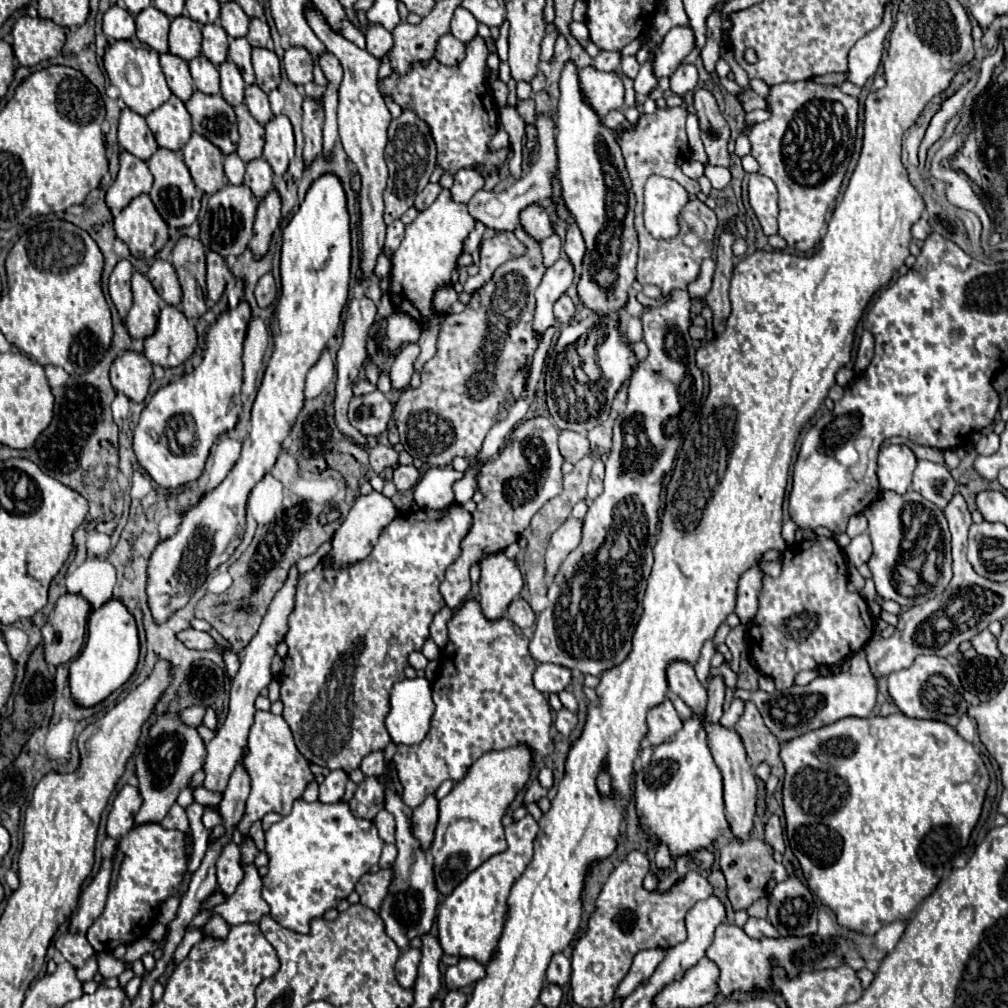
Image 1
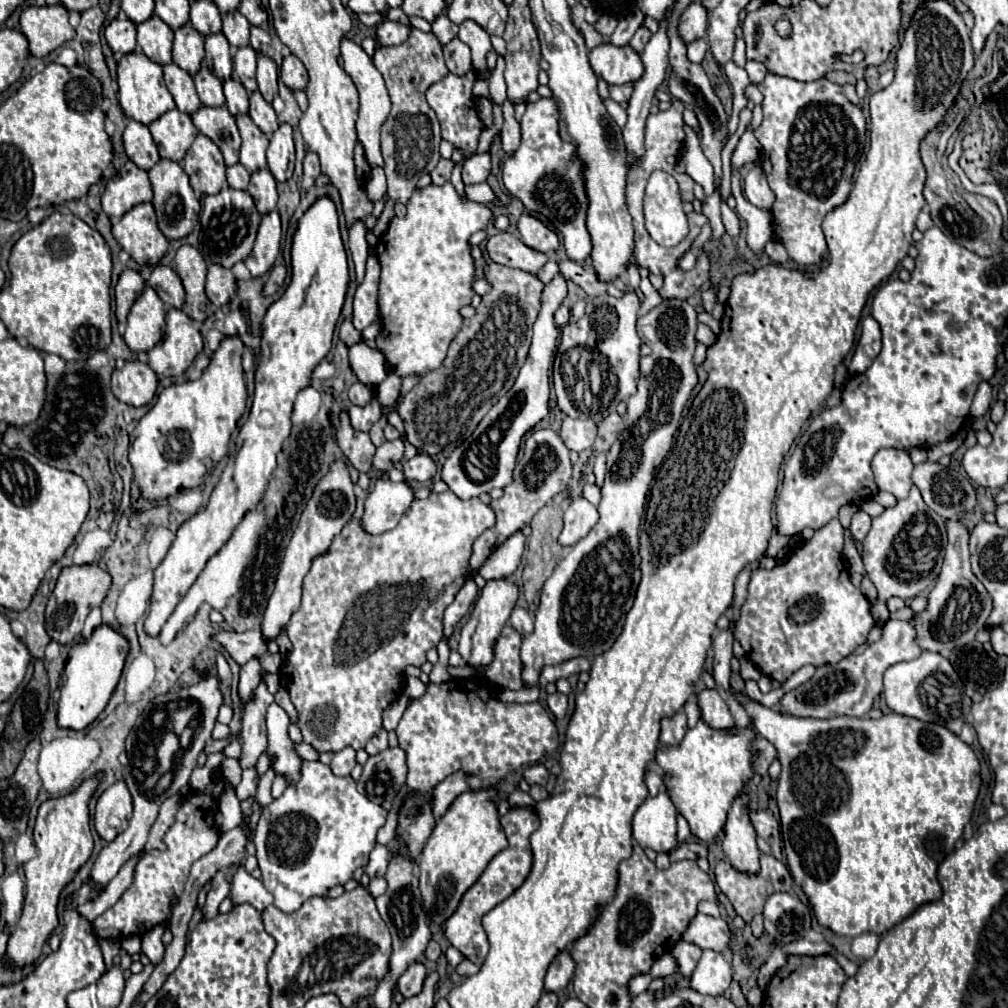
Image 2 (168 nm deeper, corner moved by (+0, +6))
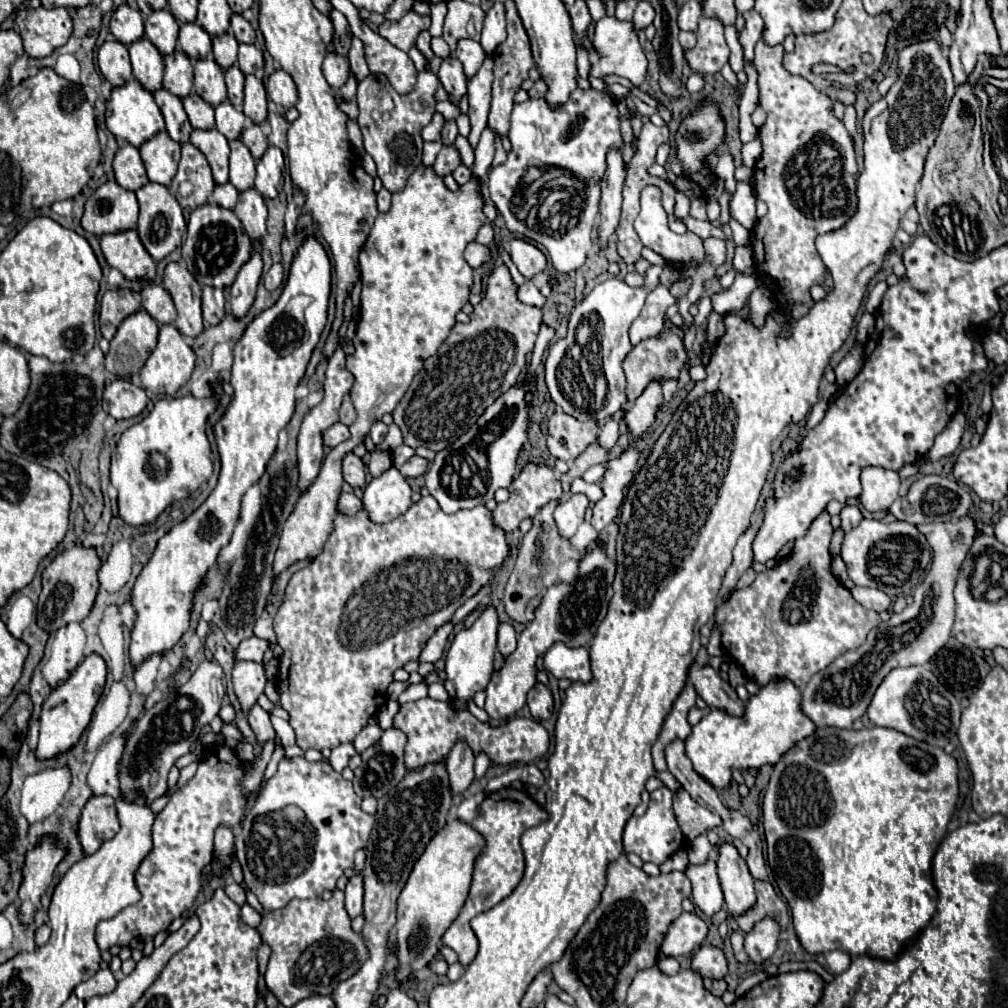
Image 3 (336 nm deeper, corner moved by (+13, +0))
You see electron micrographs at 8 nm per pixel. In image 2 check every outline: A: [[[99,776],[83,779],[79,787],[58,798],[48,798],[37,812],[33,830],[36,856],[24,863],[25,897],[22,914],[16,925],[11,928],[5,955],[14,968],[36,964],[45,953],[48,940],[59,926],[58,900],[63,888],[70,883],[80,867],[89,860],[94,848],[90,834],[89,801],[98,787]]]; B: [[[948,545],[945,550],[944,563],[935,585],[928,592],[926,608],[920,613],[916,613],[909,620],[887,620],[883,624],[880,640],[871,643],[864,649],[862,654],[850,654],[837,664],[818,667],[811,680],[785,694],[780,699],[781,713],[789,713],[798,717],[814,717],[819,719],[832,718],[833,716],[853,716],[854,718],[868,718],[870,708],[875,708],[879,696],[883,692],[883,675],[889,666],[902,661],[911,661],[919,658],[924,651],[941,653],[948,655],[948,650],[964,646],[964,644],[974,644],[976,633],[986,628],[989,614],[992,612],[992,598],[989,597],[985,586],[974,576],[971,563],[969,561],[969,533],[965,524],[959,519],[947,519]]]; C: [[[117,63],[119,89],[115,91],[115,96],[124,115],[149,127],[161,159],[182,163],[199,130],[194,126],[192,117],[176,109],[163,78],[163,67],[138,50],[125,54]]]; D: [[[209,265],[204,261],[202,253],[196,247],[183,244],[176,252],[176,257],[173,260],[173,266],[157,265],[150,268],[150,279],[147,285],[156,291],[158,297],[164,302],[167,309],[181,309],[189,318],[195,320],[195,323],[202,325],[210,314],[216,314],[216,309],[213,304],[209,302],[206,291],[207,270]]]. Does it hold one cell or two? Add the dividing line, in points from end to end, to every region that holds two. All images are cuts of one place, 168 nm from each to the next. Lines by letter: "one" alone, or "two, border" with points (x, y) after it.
A: one
B: two, border (912, 618), (912, 625), (916, 630), (918, 644), (924, 650)
C: two, border (175, 108), (169, 109), (148, 126)
D: two, border (173, 265), (184, 290), (184, 302), (181, 309)

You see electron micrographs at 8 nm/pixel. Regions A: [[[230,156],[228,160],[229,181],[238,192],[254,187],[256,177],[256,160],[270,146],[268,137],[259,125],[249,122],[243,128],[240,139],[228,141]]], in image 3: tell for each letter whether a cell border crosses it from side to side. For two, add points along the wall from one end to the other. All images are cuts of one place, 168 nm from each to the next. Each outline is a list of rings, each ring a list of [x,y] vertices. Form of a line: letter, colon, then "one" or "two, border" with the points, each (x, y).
A: two, border (240, 138), (240, 141), (250, 151), (255, 161)

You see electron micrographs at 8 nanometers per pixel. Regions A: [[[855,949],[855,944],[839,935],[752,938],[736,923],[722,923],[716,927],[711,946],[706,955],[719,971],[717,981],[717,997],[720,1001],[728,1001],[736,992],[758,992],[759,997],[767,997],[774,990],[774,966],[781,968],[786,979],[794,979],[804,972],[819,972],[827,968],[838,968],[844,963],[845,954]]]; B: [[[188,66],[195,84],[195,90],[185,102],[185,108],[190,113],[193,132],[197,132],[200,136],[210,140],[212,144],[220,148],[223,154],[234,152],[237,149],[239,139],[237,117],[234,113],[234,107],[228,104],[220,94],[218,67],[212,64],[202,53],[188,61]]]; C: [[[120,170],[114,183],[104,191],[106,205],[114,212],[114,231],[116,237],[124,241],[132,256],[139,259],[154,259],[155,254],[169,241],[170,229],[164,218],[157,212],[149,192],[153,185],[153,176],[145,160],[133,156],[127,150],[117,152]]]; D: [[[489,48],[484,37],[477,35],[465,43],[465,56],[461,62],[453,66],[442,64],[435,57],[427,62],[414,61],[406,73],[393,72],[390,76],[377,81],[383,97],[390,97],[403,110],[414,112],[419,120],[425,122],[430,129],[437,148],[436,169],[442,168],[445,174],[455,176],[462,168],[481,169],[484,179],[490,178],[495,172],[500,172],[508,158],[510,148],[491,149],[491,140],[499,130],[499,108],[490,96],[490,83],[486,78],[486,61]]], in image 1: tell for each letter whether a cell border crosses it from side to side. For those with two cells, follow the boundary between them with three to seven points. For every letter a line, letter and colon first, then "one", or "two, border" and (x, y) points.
A: one
B: two, border (195, 89), (208, 94), (219, 94)
C: two, border (148, 194), (139, 193), (121, 209), (114, 212)
D: one

